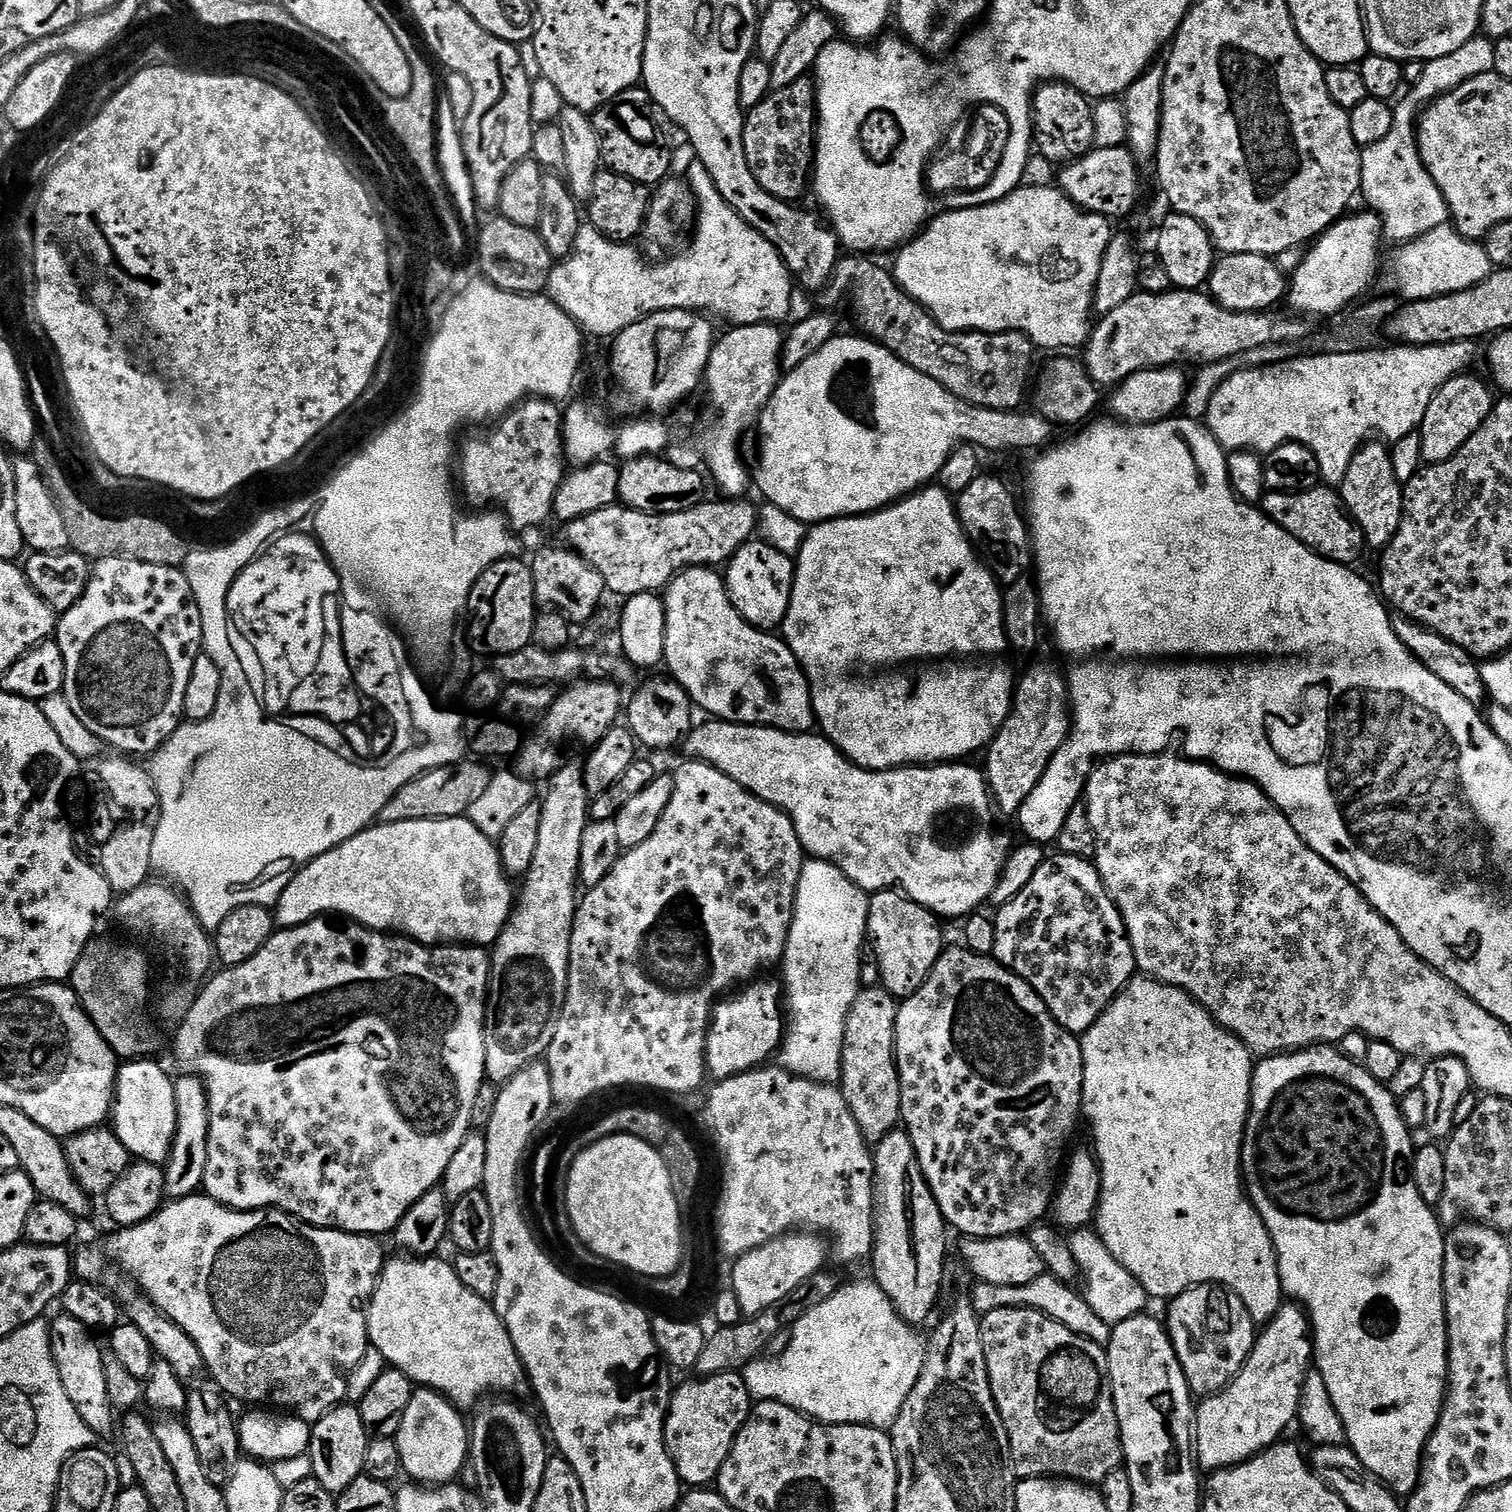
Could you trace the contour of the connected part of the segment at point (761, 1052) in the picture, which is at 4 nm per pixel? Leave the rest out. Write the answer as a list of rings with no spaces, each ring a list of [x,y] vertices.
[[[756,978],[743,985],[740,992],[733,991],[725,995],[712,1009],[712,1022],[708,1025],[708,1037],[706,1038],[706,1050],[704,1062],[709,1077],[719,1082],[728,1080],[731,1076],[741,1076],[744,1072],[751,1072],[761,1066],[767,1065],[768,1060],[777,1055],[780,1045],[784,1043],[786,1031],[786,1004],[782,999],[782,988],[779,983],[765,978]]]

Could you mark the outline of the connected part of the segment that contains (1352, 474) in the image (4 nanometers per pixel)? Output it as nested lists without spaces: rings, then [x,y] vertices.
[[[1365,442],[1354,454],[1346,472],[1346,478],[1338,486],[1338,491],[1340,497],[1344,499],[1348,513],[1358,522],[1364,535],[1365,545],[1369,549],[1383,550],[1387,548],[1388,543],[1398,534],[1398,526],[1404,517],[1404,490],[1400,479],[1394,474],[1394,462],[1389,445],[1384,442]]]

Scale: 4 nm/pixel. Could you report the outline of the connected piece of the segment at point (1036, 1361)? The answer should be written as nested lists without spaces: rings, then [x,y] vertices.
[[[1003,1308],[983,1313],[980,1316],[980,1333],[982,1334],[982,1350],[986,1354],[986,1370],[990,1378],[994,1402],[998,1406],[998,1414],[1006,1426],[1008,1454],[1017,1477],[1063,1478],[1075,1480],[1085,1486],[1096,1486],[1099,1485],[1102,1478],[1106,1478],[1106,1474],[1110,1474],[1110,1470],[1121,1467],[1124,1452],[1120,1448],[1120,1431],[1114,1410],[1112,1383],[1108,1380],[1108,1354],[1105,1345],[1090,1342],[1090,1338],[1082,1338],[1078,1334],[1074,1334],[1074,1330],[1066,1330],[1064,1324],[1050,1319],[1046,1314],[1033,1308]]]

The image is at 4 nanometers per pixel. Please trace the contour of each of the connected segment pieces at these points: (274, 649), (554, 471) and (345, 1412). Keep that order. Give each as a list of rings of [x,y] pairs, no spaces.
[[[284,540],[272,556],[264,556],[256,568],[248,568],[244,576],[240,576],[240,584],[236,584],[236,592],[232,592],[232,616],[236,620],[235,627],[240,624],[244,628],[244,636],[256,644],[256,652],[260,652],[260,660],[264,660],[264,668],[268,668],[268,708],[272,712],[280,712],[288,700],[293,700],[294,688],[288,684],[272,684],[276,676],[304,676],[308,678],[314,666],[318,666],[318,658],[322,654],[325,642],[325,623],[323,621],[323,607],[328,598],[328,592],[336,592],[336,576],[332,576],[332,568],[324,564],[324,556],[308,544],[308,540]]]
[[[543,398],[523,400],[512,411],[495,421],[488,430],[485,436],[472,436],[465,444],[463,441],[459,449],[458,484],[462,489],[463,499],[465,501],[468,499],[472,503],[469,505],[476,510],[488,510],[495,506],[506,517],[509,525],[516,530],[536,528],[539,524],[546,523],[552,516],[554,494],[558,494],[558,488],[562,486],[566,477],[564,412],[561,405],[557,401]]]
[[[345,1402],[312,1424],[312,1437],[307,1455],[312,1463],[312,1476],[326,1486],[326,1490],[337,1494],[344,1492],[350,1482],[364,1475],[366,1446],[370,1437],[362,1422],[362,1414],[355,1403]]]

